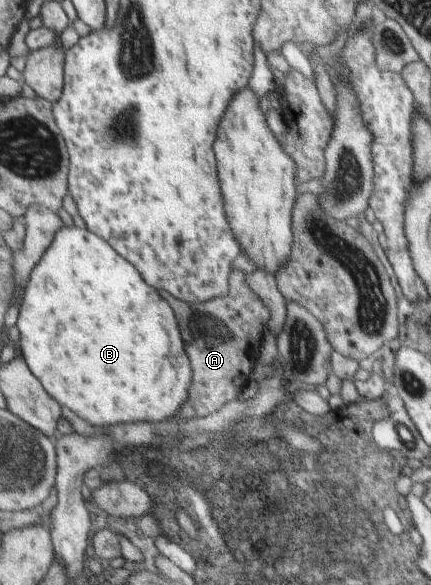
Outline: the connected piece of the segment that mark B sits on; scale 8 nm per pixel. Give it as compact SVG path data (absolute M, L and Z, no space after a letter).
M74 225L61 227L53 239L53 243L47 247L43 253L41 261L37 267L31 271L29 283L26 285L25 305L21 311L21 317L17 317L16 326L20 332L18 343L22 356L25 357L29 369L33 371L35 377L46 387L46 391L60 405L71 409L76 415L85 419L91 426L113 426L119 423L137 423L137 421L147 421L147 423L163 423L171 417L181 416L181 407L189 401L189 391L193 387L193 367L187 349L186 341L183 341L179 321L175 317L175 311L171 305L159 295L155 287L145 283L141 273L133 263L129 263L125 257L121 257L105 238L91 232L88 228L79 228Z

